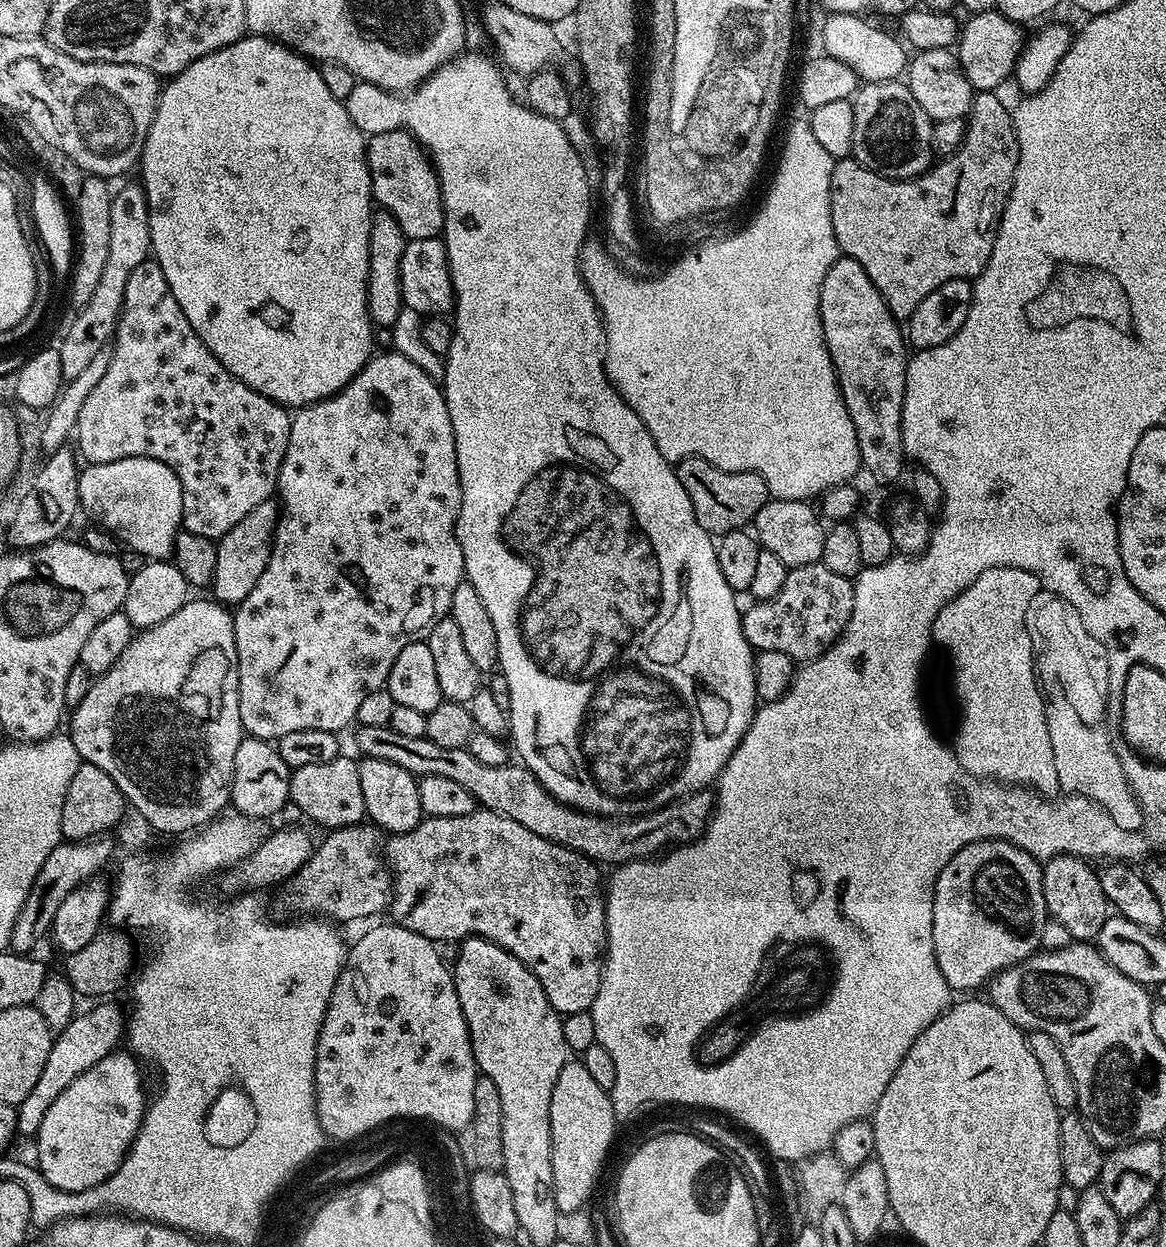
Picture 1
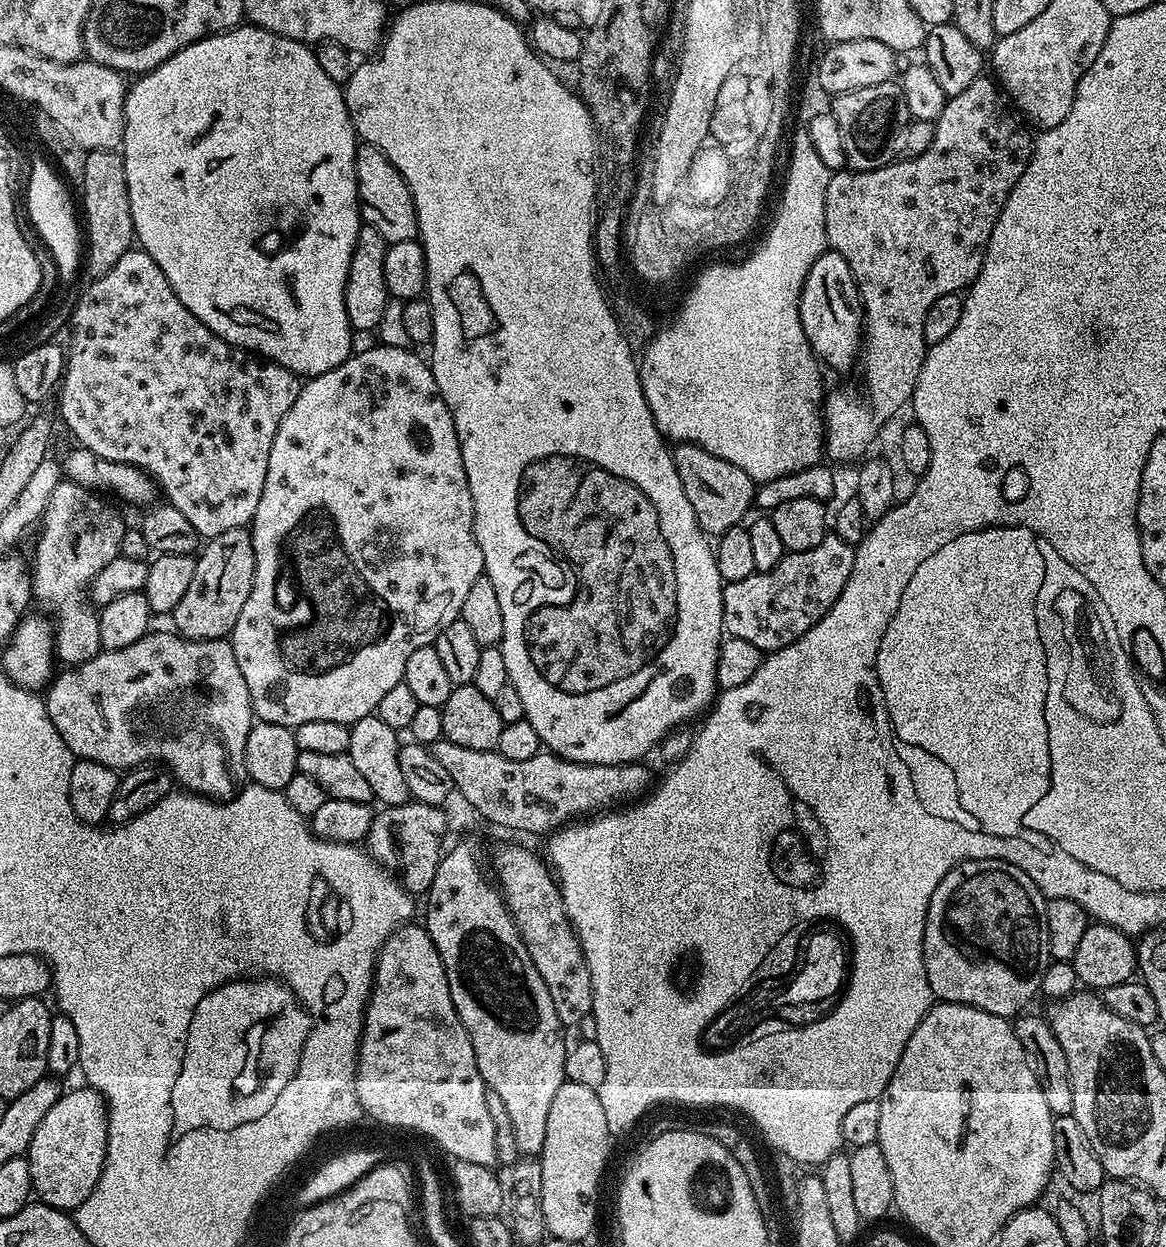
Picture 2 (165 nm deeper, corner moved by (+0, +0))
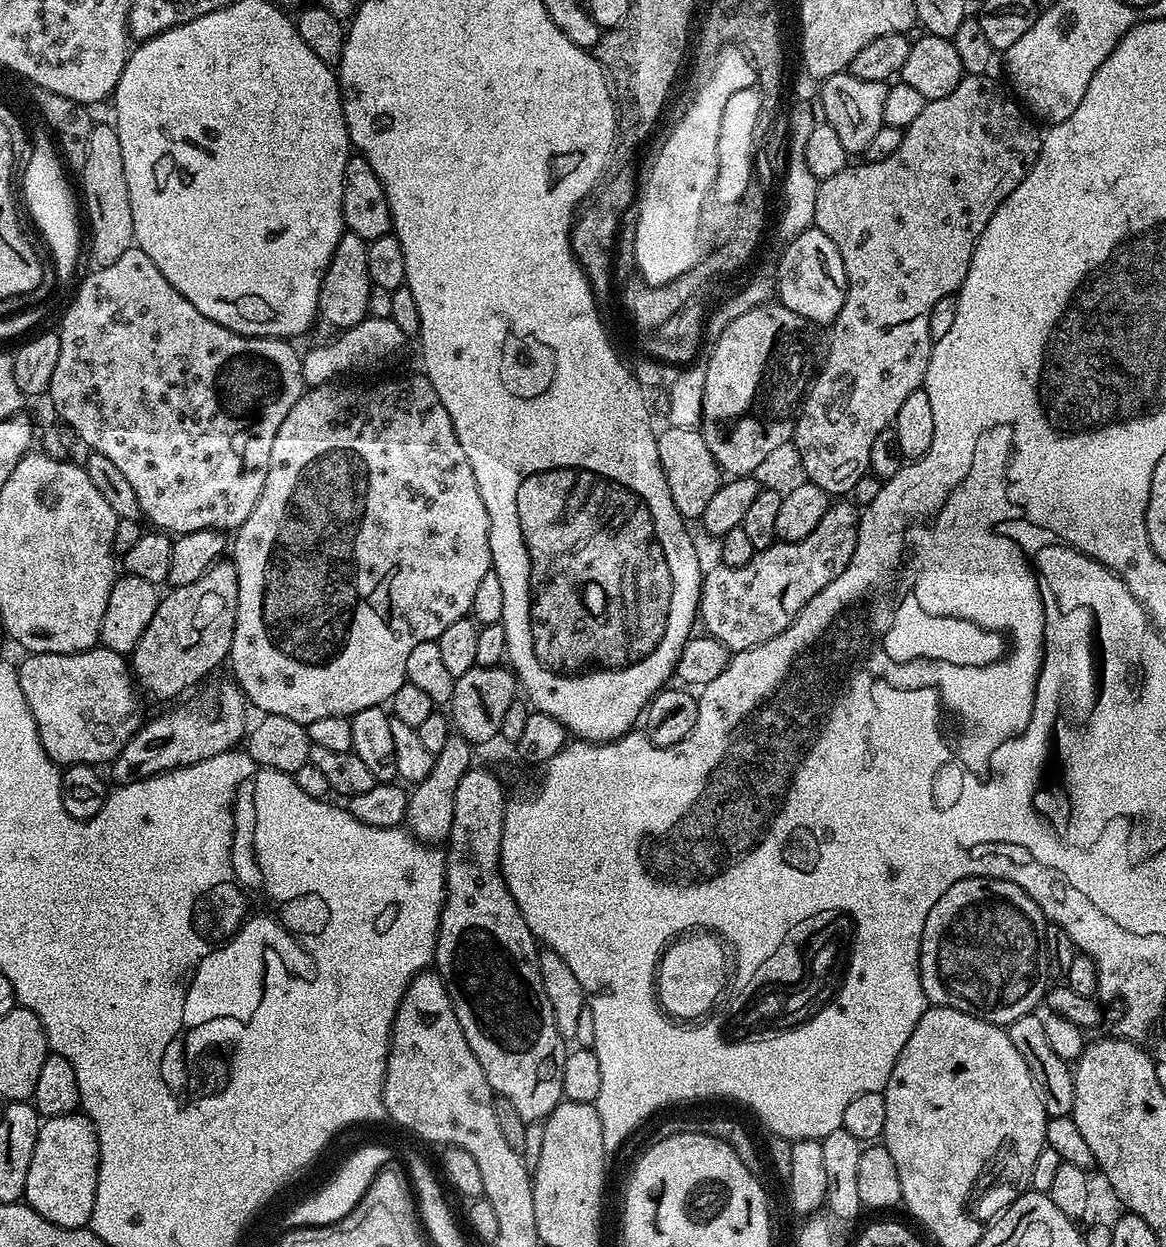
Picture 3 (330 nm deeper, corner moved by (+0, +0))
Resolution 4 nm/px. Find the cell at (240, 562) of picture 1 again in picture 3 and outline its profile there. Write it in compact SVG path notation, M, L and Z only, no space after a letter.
M221 559L219 562L213 564L211 568L208 568L206 574L202 574L202 578L198 578L198 582L190 582L181 588L172 588L169 593L169 596L165 595L161 599L160 604L154 610L154 618L150 618L150 626L142 634L142 638L138 642L136 649L130 653L130 671L135 683L141 689L144 687L150 695L161 696L164 700L178 695L179 692L186 691L187 688L194 687L203 676L210 675L220 663L225 663L228 660L228 651L232 649L232 635L234 634L234 626L236 625L236 607L238 606L238 574L236 573L236 565L232 563L231 559Z

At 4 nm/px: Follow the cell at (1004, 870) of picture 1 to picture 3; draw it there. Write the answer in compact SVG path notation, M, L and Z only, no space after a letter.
M971 876L970 878L954 880L950 890L946 890L946 894L942 894L942 898L938 898L938 902L934 902L934 910L930 910L930 914L926 914L926 926L920 928L920 977L922 978L922 990L933 1005L962 1010L966 1014L977 1016L991 1024L1007 1026L1013 1024L1018 1018L1033 1015L1037 1011L1036 1007L1039 1004L1041 1007L1042 1001L1045 999L1046 983L1044 984L1044 979L1049 979L1050 976L1048 955L1044 949L1045 927L1046 921L1042 910L1038 906L1038 902L1034 902L1034 898L1030 894L1026 894L1026 890L1022 886L1018 886L1014 882L990 878L989 876Z

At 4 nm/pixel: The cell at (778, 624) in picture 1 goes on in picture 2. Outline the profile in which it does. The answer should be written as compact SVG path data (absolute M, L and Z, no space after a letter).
M829 534L818 542L818 546L810 546L810 550L788 552L769 572L753 572L750 578L742 578L742 582L730 582L724 585L722 594L722 618L724 630L728 636L742 638L742 642L750 642L750 646L758 646L762 654L777 652L790 646L806 630L810 630L834 606L834 602L842 594L846 582L852 573L856 550L846 543L842 537Z

